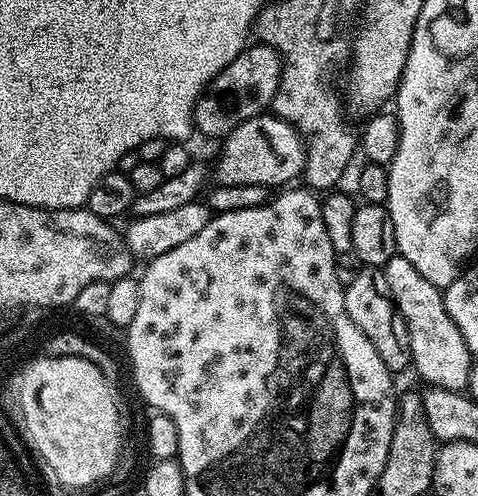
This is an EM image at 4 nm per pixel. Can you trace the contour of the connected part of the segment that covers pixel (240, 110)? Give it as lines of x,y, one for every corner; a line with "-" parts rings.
262,42
252,43
244,48
217,78
213,78
207,89
203,91
195,104
193,128
203,136
219,136
226,138
241,122
249,122
249,118
264,115
270,109
273,98
277,94
277,86
281,82
283,60
273,46

